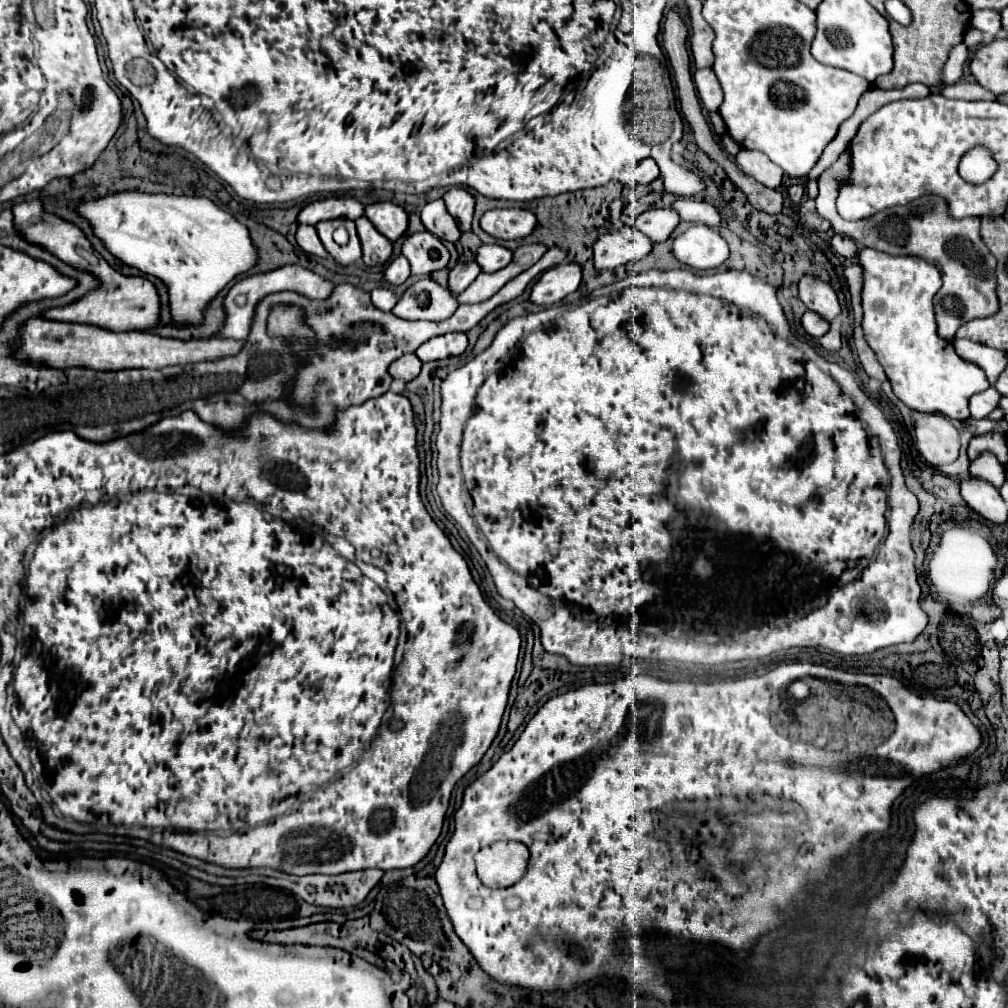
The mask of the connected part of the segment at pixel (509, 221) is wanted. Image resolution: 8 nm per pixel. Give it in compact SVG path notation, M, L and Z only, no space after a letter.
M494 209L482 215L480 225L496 239L520 239L532 233L536 215L526 209Z

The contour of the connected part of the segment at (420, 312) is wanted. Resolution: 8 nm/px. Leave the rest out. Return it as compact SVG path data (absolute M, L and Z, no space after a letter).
M422 279L406 289L396 307L394 315L418 321L444 321L458 307L456 297L432 279Z

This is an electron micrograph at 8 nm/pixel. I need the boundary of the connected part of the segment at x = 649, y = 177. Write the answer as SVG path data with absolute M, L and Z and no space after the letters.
M644 159L644 161L640 161L638 173L634 175L634 179L636 179L638 183L650 183L650 181L654 181L658 175L660 175L660 173L658 173L658 165L656 165L652 159Z

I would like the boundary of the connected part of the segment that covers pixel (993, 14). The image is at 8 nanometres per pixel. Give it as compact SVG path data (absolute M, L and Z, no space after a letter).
M974 11L970 23L976 29L980 29L988 39L996 37L1000 33L1000 29L1002 29L1002 25L1000 25L1000 13L998 11Z

